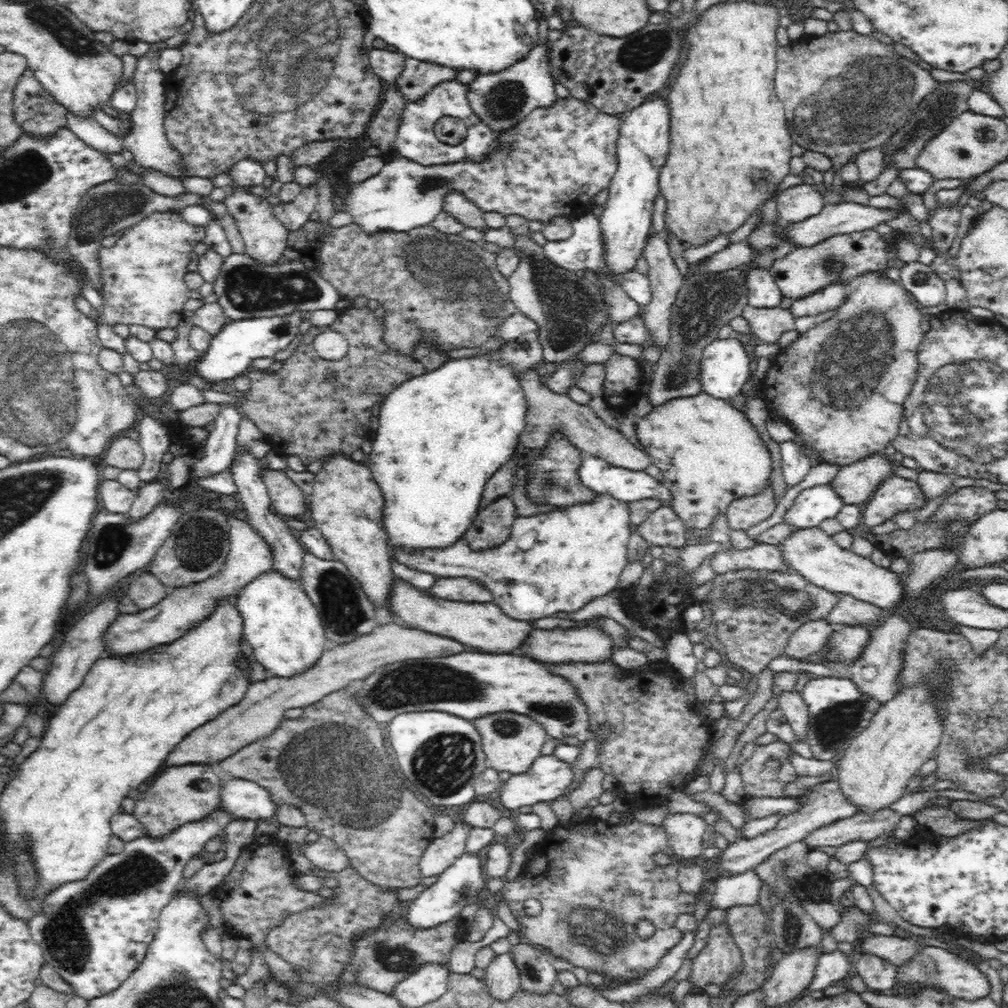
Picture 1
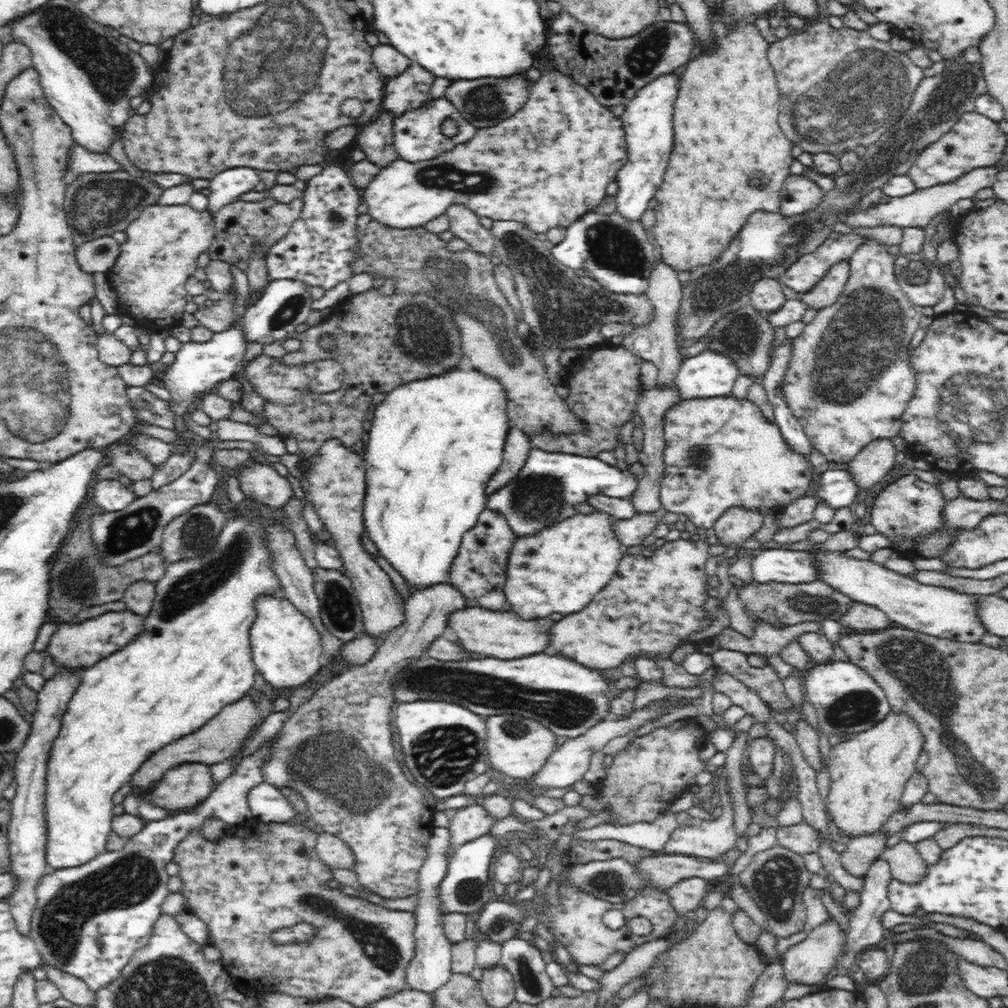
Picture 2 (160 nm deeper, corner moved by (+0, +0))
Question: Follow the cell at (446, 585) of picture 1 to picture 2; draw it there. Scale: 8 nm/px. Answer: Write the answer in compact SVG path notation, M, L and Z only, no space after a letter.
M446 582L416 590L405 605L406 622L383 636L379 649L367 665L350 668L342 672L342 676L322 684L314 696L284 722L273 742L273 750L261 768L266 783L277 789L296 790L304 797L307 817L318 822L324 833L333 834L351 846L355 856L352 870L356 873L358 884L384 900L408 898L416 894L419 870L423 868L424 858L427 858L430 830L434 827L432 802L436 800L426 797L423 788L406 779L396 759L390 728L390 714L396 703L393 697L394 680L410 663L426 656L429 644L444 634L449 615L466 608L467 599L450 582Z

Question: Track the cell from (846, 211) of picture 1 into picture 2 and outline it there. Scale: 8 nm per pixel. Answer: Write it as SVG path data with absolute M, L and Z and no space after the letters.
M998 166L975 169L972 172L968 172L964 177L958 178L955 182L920 190L907 196L891 198L888 204L880 204L880 206L876 207L868 206L866 209L862 208L862 211L856 212L856 214L850 211L848 216L841 219L846 225L852 228L873 228L881 225L890 225L925 230L935 217L948 211L959 200L972 199L978 190L992 187L994 182L996 182L998 172Z

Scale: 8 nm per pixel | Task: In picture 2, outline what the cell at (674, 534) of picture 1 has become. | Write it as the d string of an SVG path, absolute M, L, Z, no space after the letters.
M660 508L653 513L640 513L628 519L615 518L614 531L623 550L625 551L629 546L641 544L654 530L654 526L663 520L664 513L665 510Z

